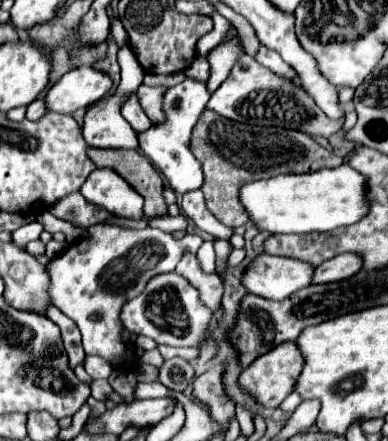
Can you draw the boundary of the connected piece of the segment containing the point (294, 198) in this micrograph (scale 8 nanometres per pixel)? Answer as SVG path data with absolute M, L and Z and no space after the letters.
M349 165L319 169L315 173L303 175L275 175L271 179L247 183L239 189L239 203L243 205L243 209L247 209L249 221L257 229L269 231L271 235L331 231L343 225L357 223L369 209L365 197L365 177Z

